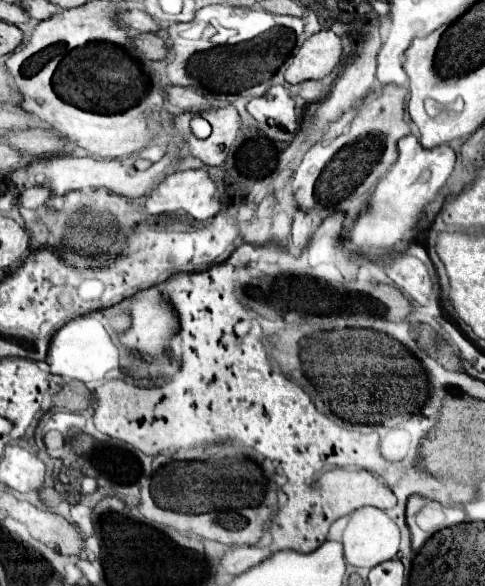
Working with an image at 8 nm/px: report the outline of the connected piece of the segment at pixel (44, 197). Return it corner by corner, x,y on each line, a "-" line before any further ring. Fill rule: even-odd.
26,188
20,194
20,204
26,206
26,208
38,208
44,202
48,202
48,198
50,198
48,192
42,190
42,188

